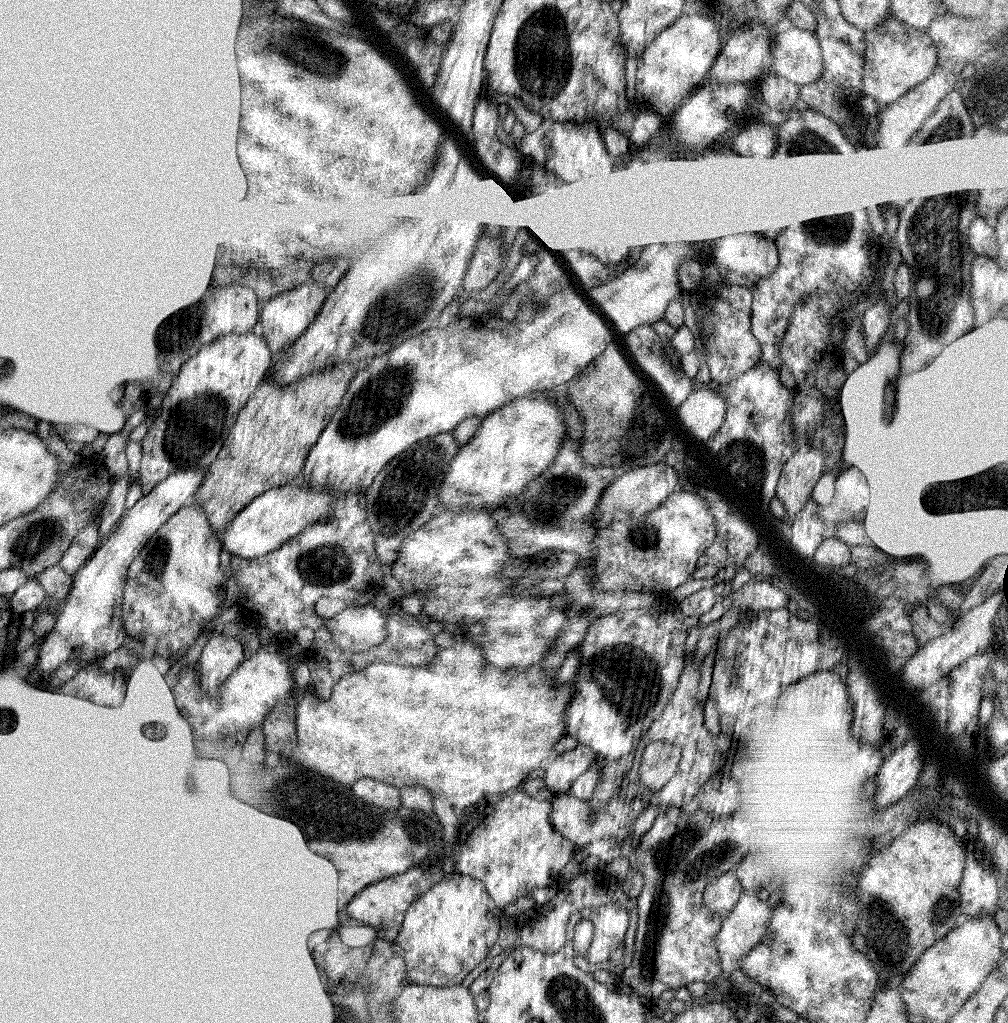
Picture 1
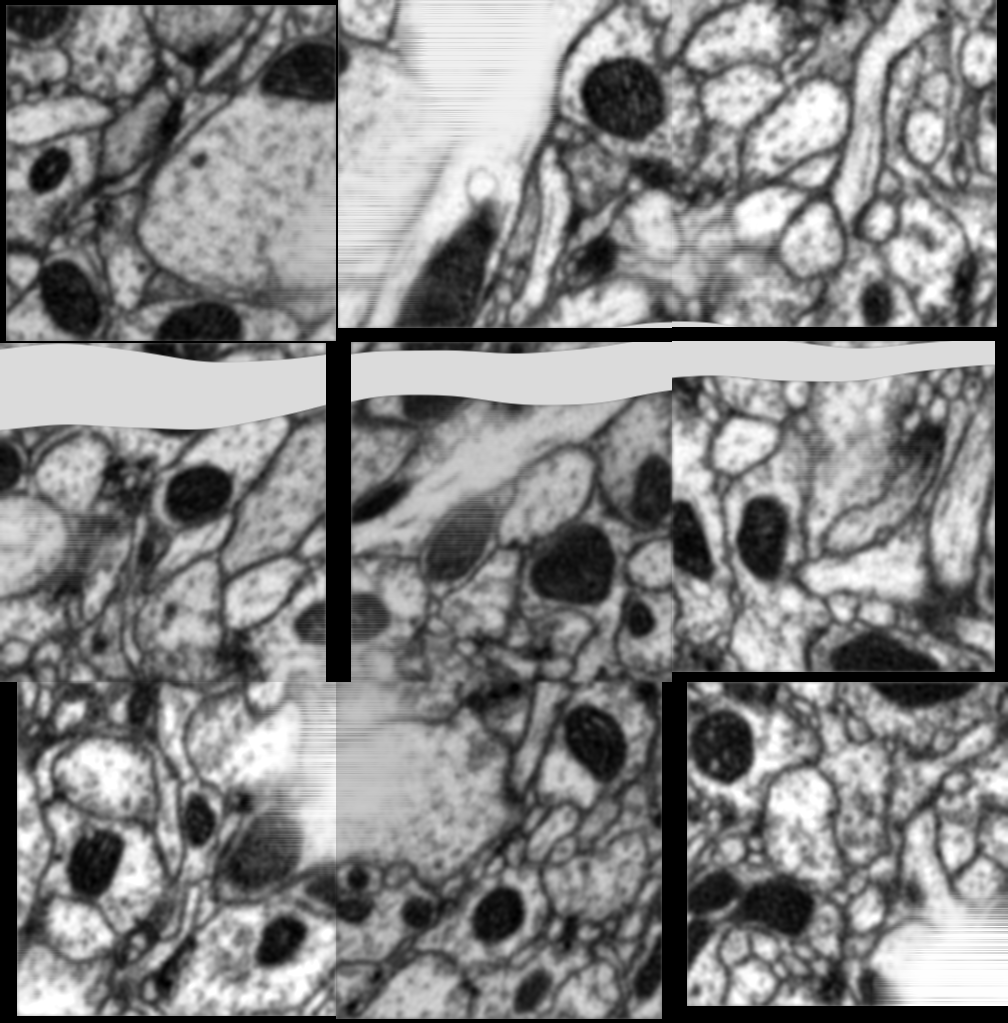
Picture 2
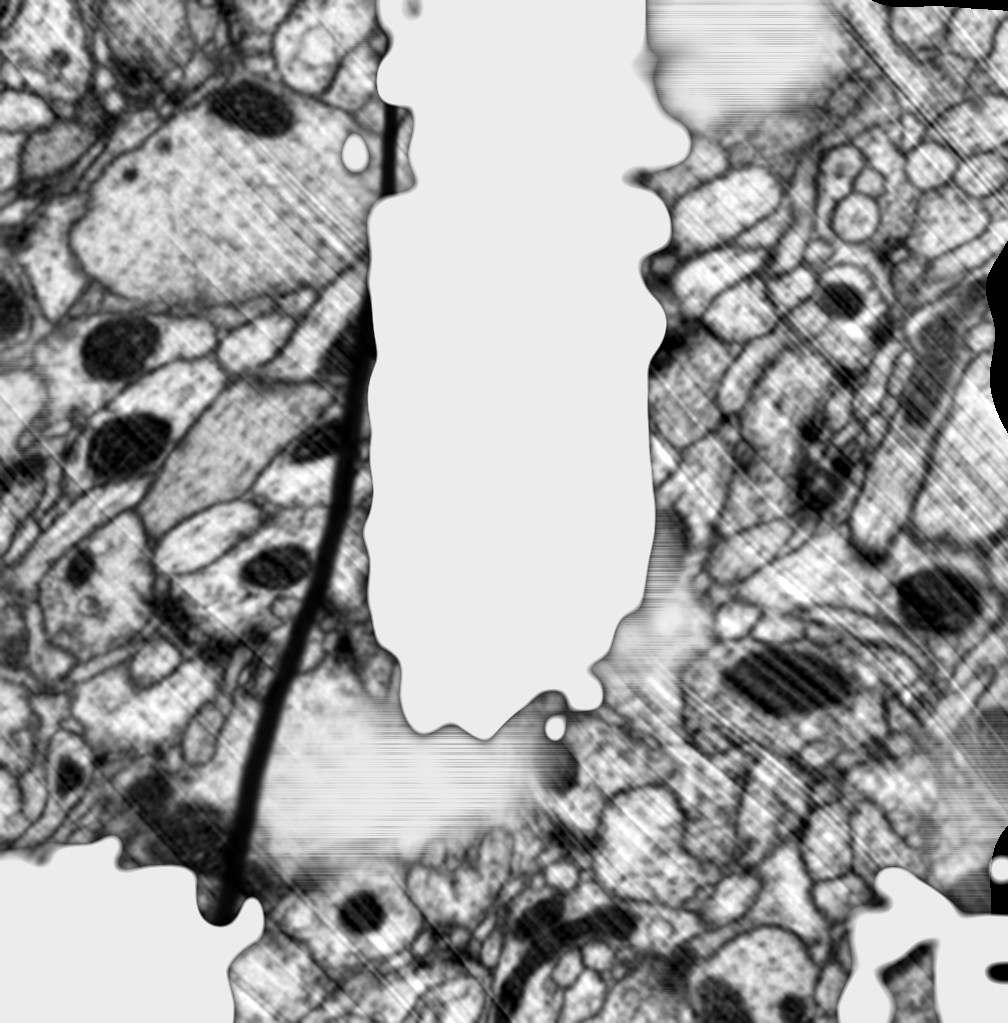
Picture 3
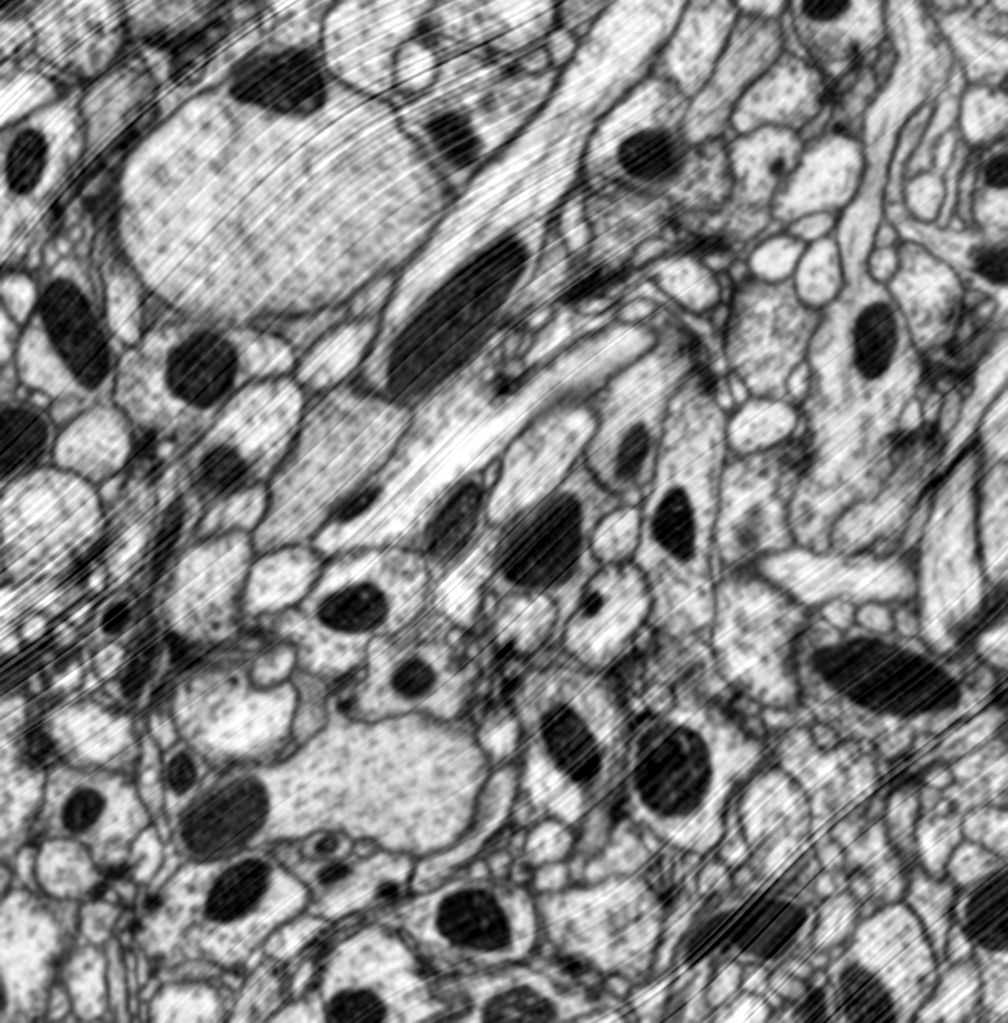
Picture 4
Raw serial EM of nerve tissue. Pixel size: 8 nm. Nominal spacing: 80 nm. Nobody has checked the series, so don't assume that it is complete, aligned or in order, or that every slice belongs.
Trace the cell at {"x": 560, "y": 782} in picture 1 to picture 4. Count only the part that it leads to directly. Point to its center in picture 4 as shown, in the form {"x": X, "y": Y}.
{"x": 552, "y": 842}

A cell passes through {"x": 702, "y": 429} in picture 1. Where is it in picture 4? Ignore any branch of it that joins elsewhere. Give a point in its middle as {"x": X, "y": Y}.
{"x": 759, "y": 424}

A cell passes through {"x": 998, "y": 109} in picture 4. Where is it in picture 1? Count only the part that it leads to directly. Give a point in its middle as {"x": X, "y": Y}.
{"x": 864, "y": 5}

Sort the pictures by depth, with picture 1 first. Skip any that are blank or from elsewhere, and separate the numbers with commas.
1, 3, 2, 4

